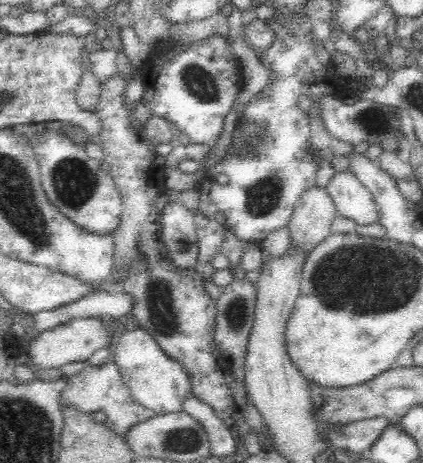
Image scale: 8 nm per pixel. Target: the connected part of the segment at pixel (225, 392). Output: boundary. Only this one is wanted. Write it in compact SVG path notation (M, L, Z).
M117 76L104 82L99 101L91 111L99 118L100 128L96 134L88 134L82 126L67 123L63 135L76 146L96 144L109 164L109 175L113 178L121 196L122 212L114 230L113 266L122 268L128 261L134 261L136 276L124 280L124 291L134 295L131 313L138 328L146 329L169 357L184 363L192 375L192 395L200 403L212 408L224 423L237 434L238 423L246 414L247 392L230 371L230 364L224 360L212 340L215 308L212 298L201 280L198 269L179 269L167 256L166 245L161 239L162 217L156 212L150 200L158 190L148 190L148 183L158 176L156 170L165 164L165 158L156 151L156 144L146 136L143 125L126 104L128 78Z

